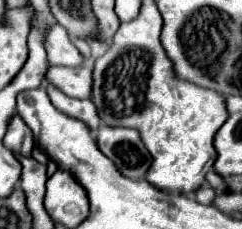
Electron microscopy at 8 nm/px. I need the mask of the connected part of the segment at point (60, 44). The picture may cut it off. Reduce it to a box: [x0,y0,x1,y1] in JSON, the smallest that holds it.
[47,26,85,68]

